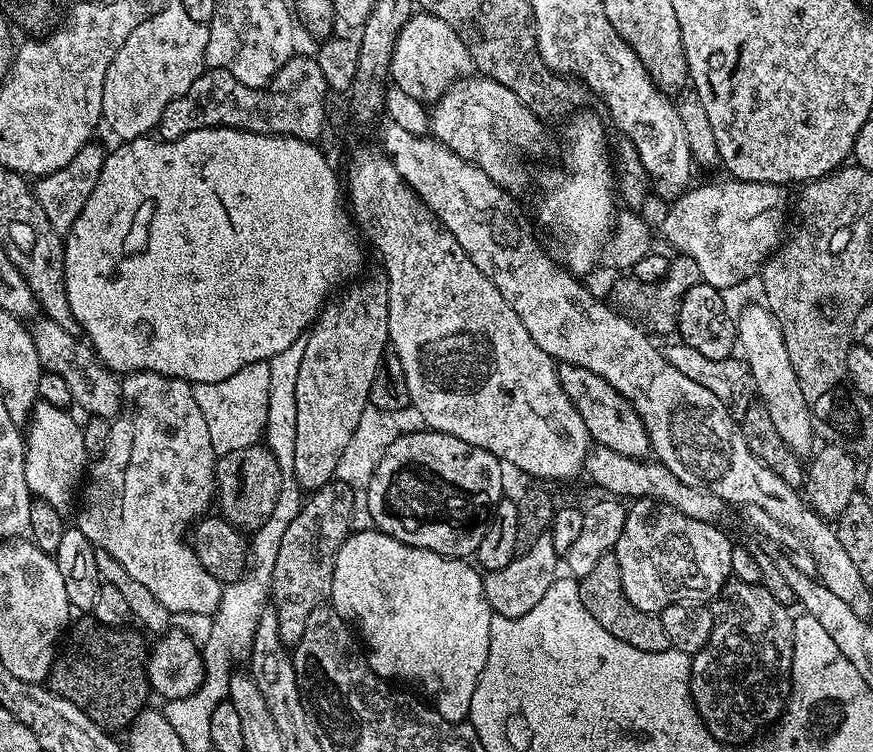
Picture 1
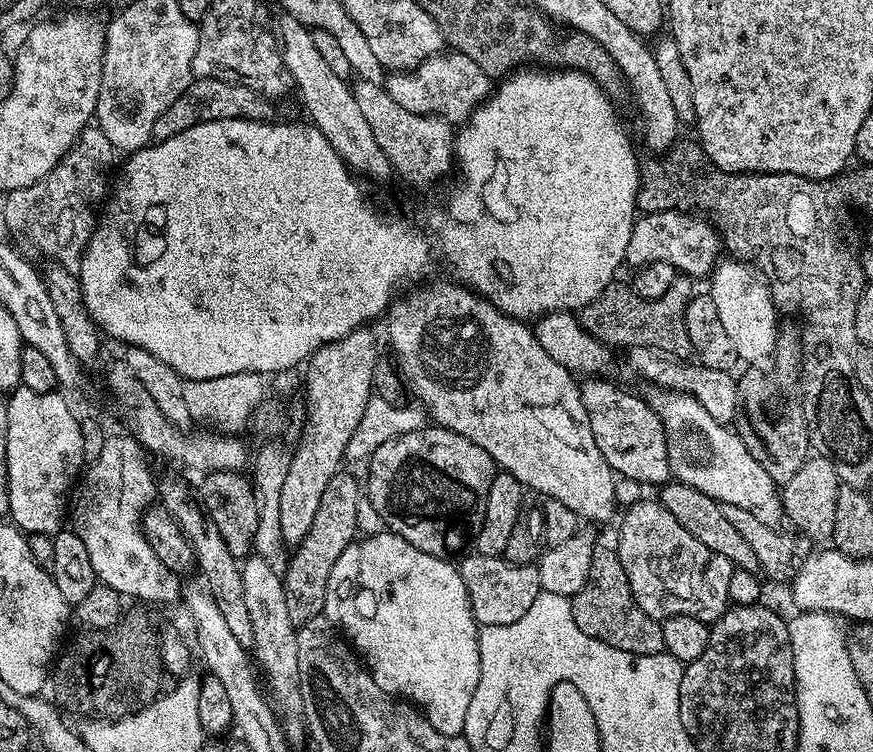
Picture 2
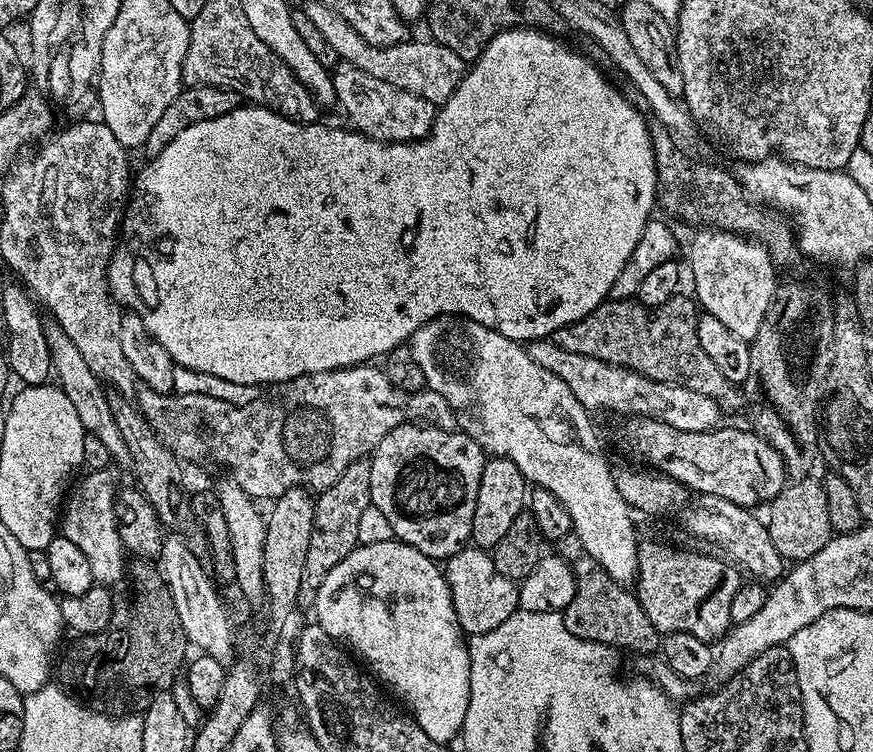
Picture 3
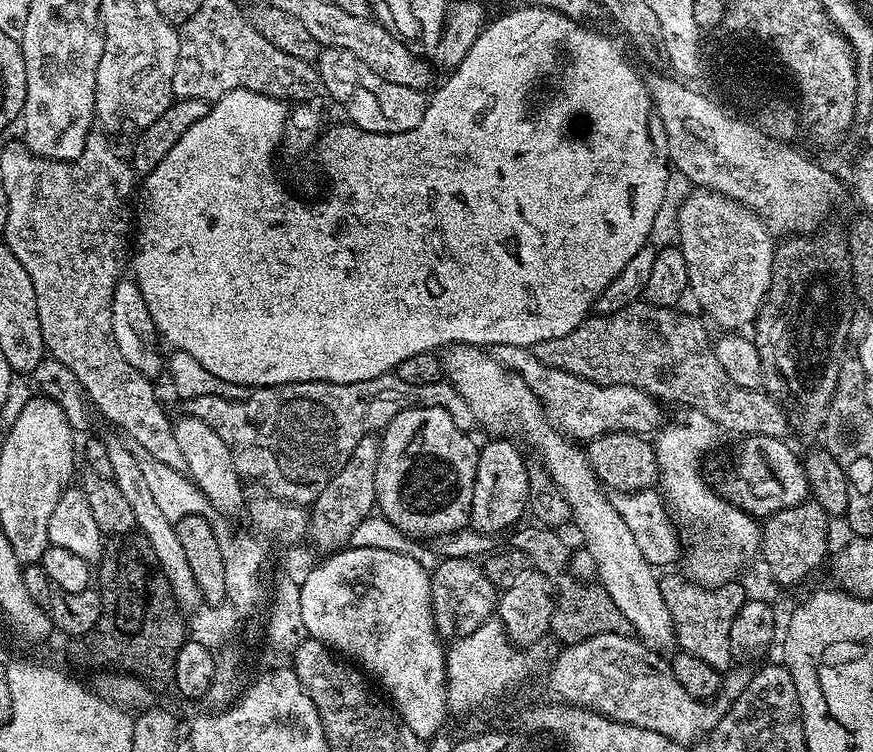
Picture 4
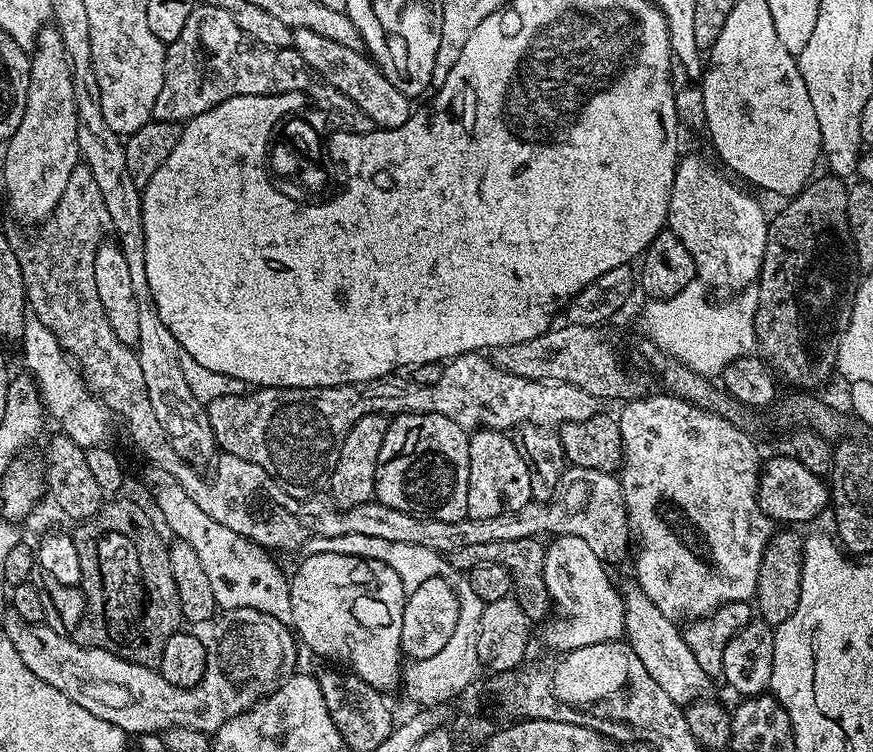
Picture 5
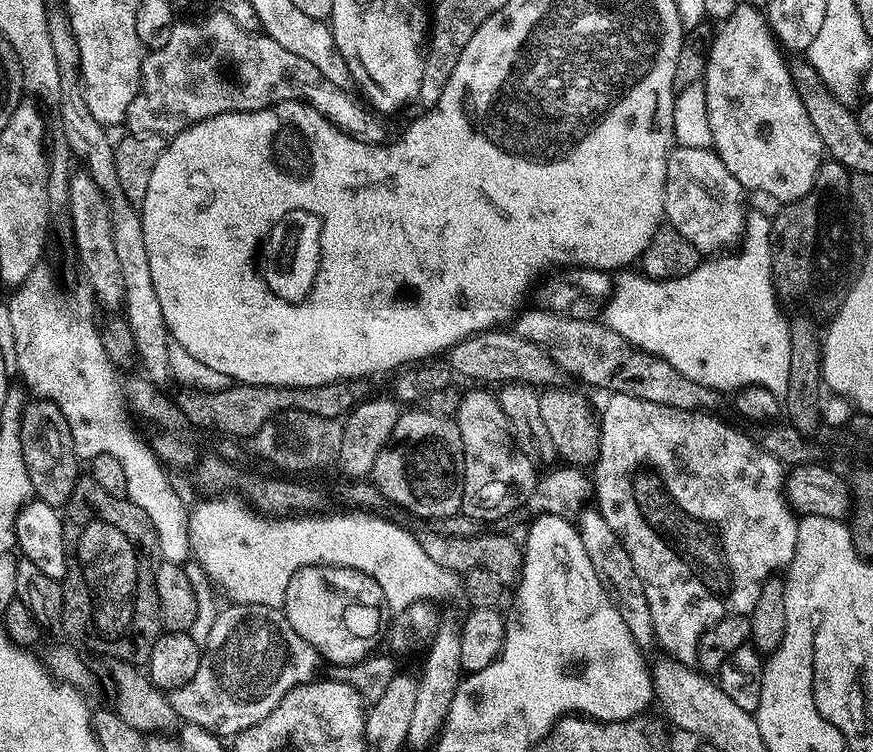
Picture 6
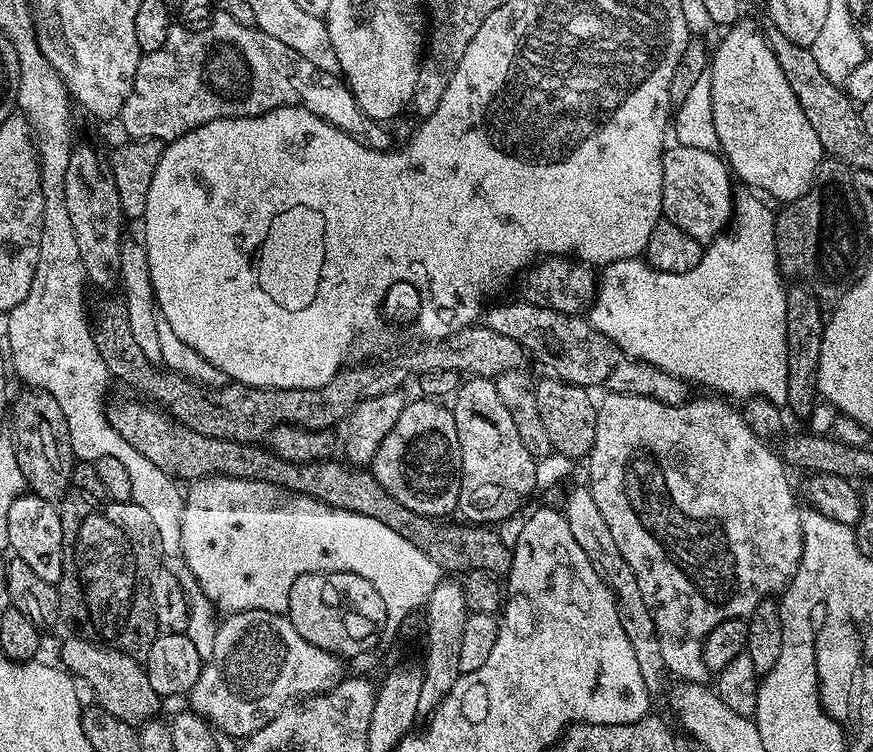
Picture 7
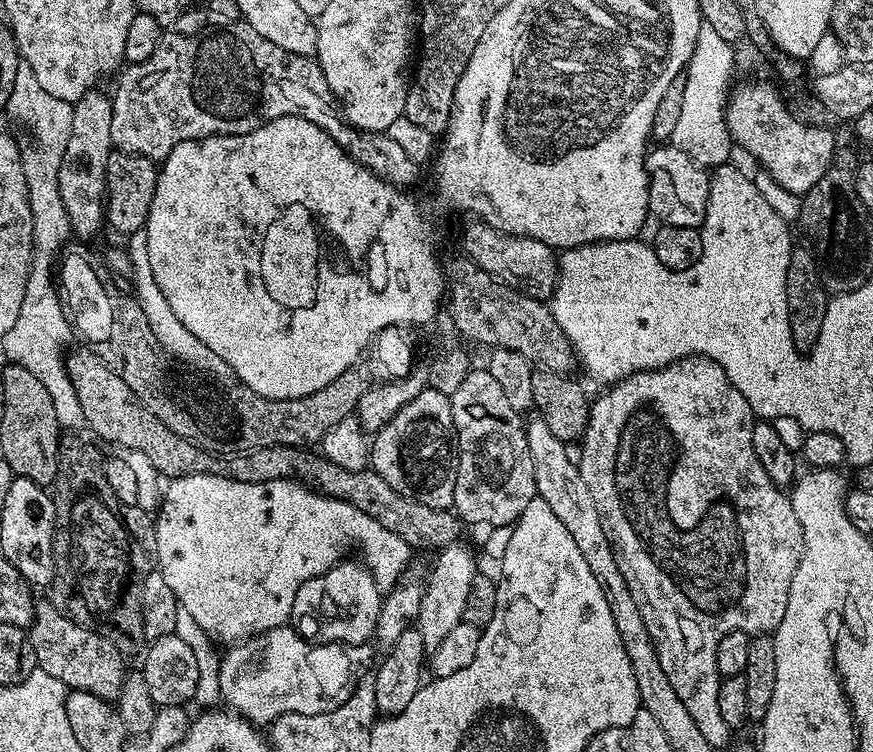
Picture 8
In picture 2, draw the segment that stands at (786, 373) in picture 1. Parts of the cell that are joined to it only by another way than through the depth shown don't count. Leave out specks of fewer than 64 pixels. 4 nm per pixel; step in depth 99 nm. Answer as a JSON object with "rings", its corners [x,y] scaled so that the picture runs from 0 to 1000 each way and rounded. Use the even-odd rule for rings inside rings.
{"rings":[[[829,343],[813,363],[816,384],[813,392],[818,407],[822,407],[822,419],[827,422],[827,435],[845,465],[849,480],[866,487],[871,479],[883,480],[889,465],[891,411],[884,400],[880,375],[866,360],[865,355],[842,343]]]}

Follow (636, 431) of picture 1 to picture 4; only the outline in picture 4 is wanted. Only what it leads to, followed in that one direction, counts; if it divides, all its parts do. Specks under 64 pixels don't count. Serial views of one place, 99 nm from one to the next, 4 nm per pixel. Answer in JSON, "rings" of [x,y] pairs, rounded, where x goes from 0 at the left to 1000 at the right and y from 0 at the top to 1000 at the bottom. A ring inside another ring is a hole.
{"rings":[[[855,580],[847,589],[838,624],[822,644],[822,653],[830,665],[863,689],[879,689],[891,684],[891,678],[905,678],[905,673],[914,673],[927,664],[923,625],[918,608],[907,602],[903,588],[876,580]]]}

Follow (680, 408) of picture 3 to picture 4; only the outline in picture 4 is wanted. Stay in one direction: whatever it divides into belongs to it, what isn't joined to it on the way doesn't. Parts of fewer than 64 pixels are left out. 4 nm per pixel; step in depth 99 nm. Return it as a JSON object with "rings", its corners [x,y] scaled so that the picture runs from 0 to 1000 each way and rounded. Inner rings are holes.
{"rings":[[[569,457],[566,473],[578,491],[585,492],[599,507],[606,523],[614,528],[619,541],[623,544],[624,555],[656,586],[672,588],[692,574],[742,577],[742,573],[748,573],[747,564],[757,563],[757,539],[726,513],[690,513],[671,503],[662,503],[648,492],[639,492],[616,481],[608,463],[598,460]]]}

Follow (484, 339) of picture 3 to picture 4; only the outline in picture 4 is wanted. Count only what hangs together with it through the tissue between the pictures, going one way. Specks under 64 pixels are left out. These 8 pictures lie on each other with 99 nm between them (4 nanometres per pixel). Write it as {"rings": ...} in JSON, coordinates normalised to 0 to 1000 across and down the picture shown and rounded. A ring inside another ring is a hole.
{"rings":[[[518,460],[512,468],[513,475],[510,472],[506,479],[512,509],[522,517],[526,527],[532,528],[540,557],[550,559],[551,566],[560,569],[565,581],[600,580],[603,589],[614,590],[614,606],[651,665],[658,697],[669,706],[668,727],[678,735],[686,781],[694,782],[708,811],[717,816],[717,827],[722,827],[724,840],[733,855],[748,864],[771,860],[770,823],[761,805],[754,770],[749,762],[742,761],[747,759],[742,743],[733,738],[731,723],[724,718],[722,702],[712,694],[712,686],[706,676],[699,673],[698,661],[691,660],[693,656],[688,645],[680,641],[670,602],[660,601],[661,592],[647,584],[629,563],[614,528],[565,472],[550,473],[551,464],[545,460]]]}

